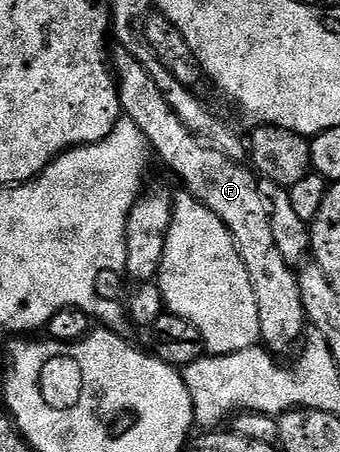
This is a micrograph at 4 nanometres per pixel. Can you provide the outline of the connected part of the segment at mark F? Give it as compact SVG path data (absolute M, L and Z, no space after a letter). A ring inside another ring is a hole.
M120 49L117 54L113 58L113 73L119 87L120 111L131 118L133 124L137 124L137 128L147 137L147 144L154 157L159 157L183 181L182 189L213 211L233 236L253 284L262 345L276 356L287 354L291 349L294 351L305 334L299 279L281 252L277 252L269 202L263 196L260 183L255 183L256 177L246 165L232 162L221 152L196 140L189 128L181 124L177 112L169 108L165 96L161 96L161 88L153 84L153 78L144 66L125 50Z

